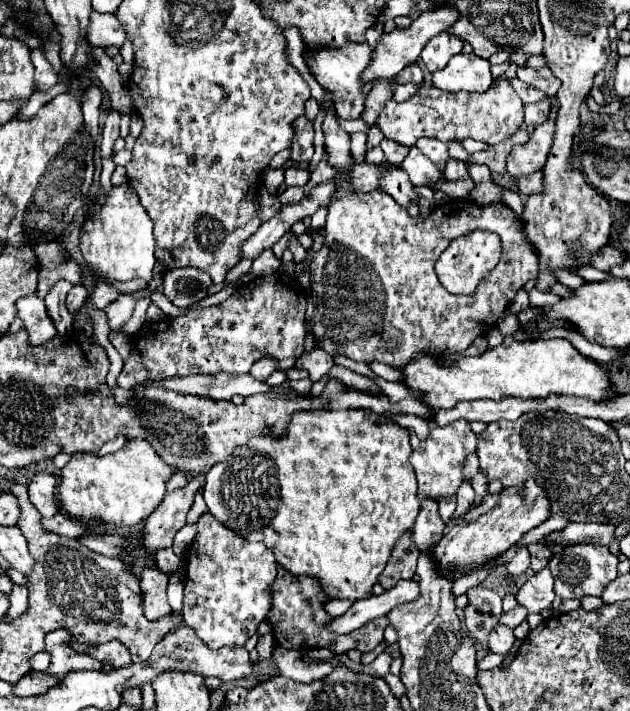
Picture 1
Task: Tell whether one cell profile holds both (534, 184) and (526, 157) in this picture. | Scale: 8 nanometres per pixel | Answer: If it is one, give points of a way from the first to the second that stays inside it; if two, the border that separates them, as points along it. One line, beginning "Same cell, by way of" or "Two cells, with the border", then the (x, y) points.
Two cells, with the border (516, 181), (520, 177), (525, 177), (531, 175), (532, 173), (535, 173), (536, 171), (541, 171)

